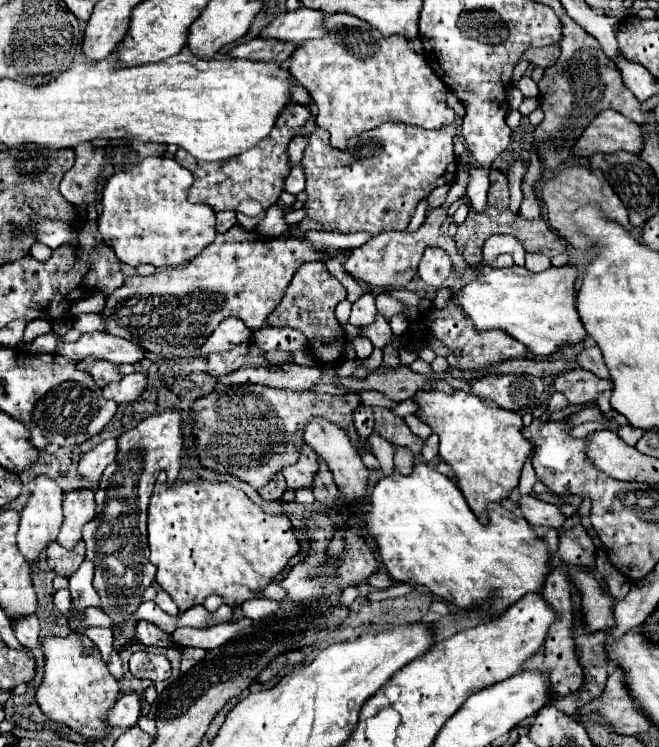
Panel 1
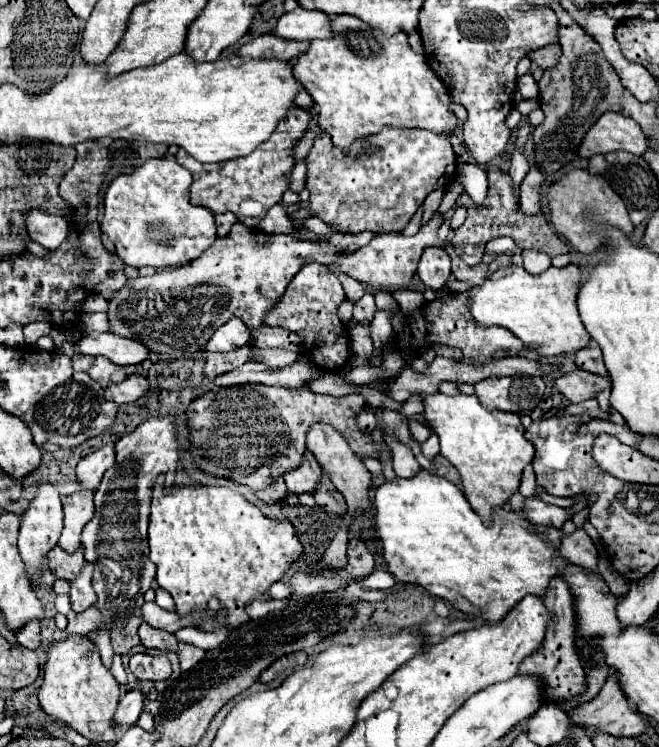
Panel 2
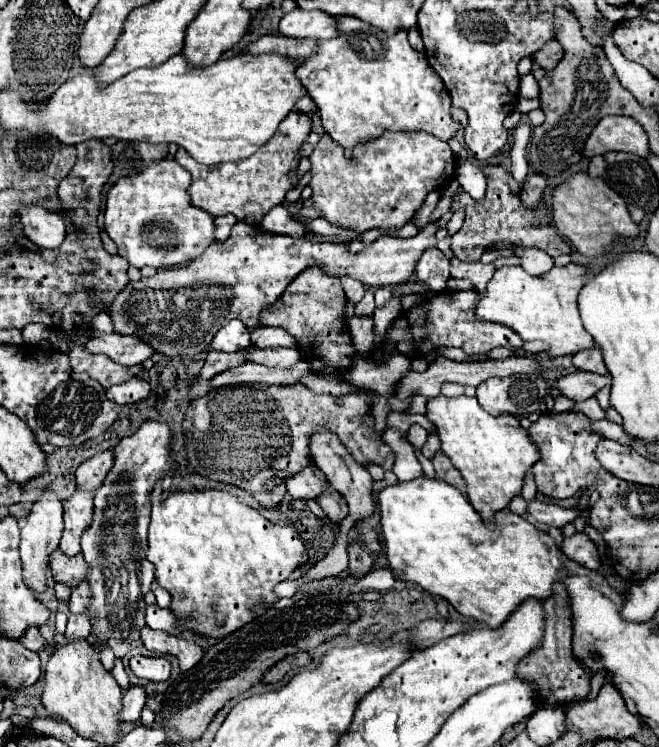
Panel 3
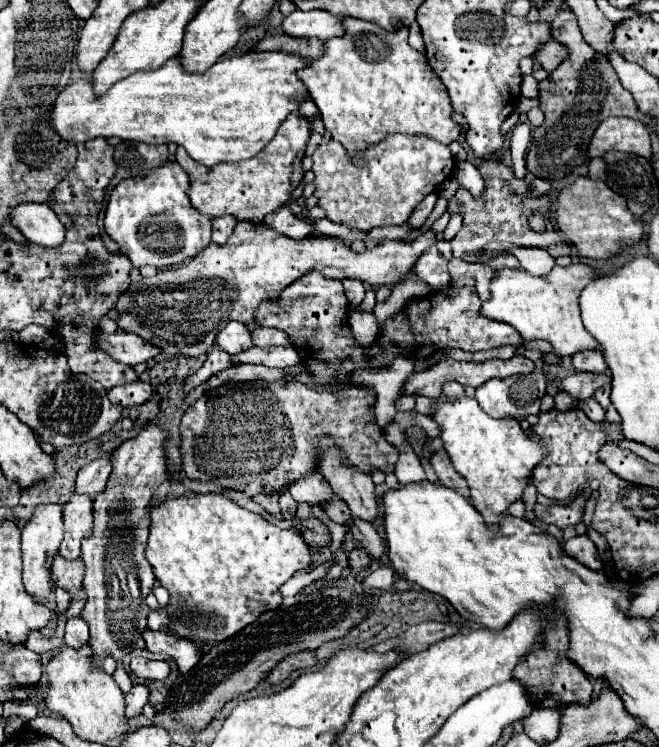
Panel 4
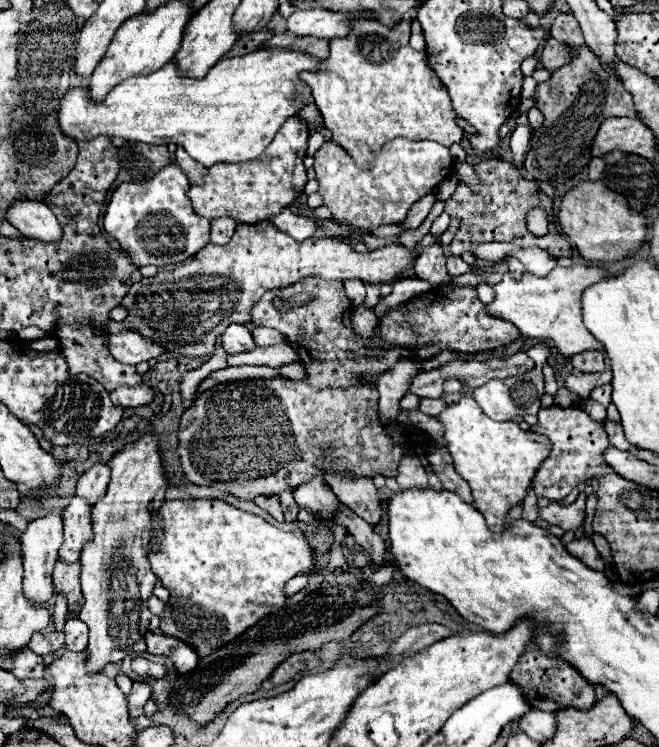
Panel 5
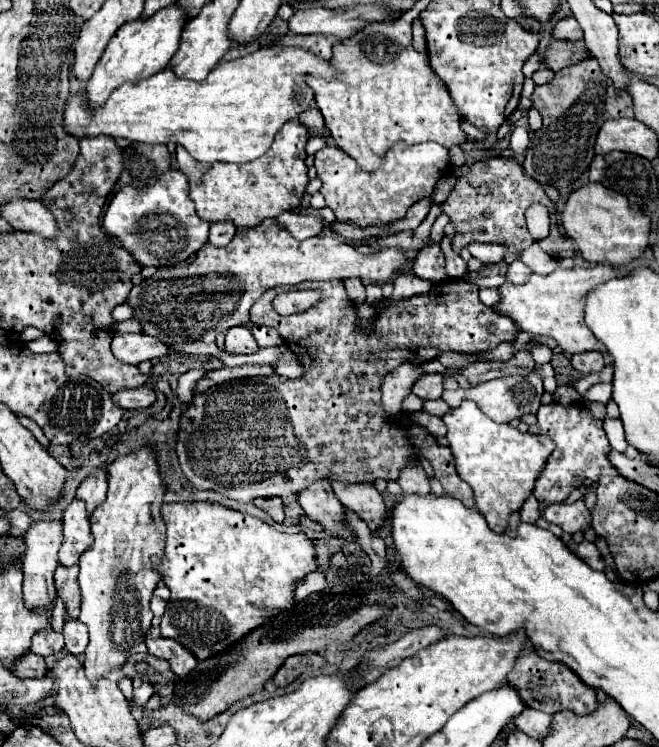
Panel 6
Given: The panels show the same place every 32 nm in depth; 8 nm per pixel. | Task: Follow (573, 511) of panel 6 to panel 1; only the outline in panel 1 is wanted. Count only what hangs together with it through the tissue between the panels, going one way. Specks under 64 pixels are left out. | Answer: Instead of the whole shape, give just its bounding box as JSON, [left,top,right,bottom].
[518,494,566,528]

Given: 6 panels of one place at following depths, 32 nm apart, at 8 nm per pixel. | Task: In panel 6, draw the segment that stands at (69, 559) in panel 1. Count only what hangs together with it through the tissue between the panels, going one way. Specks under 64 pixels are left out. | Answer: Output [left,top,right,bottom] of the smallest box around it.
[54,564,80,618]

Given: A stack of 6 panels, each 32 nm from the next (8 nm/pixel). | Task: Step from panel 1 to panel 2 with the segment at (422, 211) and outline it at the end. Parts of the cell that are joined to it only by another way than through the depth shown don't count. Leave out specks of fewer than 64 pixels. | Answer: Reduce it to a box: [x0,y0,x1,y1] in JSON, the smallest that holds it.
[402,205,423,236]

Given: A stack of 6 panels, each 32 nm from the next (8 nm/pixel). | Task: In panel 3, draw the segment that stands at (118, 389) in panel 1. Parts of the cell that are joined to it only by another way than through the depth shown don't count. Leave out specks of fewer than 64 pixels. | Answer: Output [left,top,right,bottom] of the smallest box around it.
[106,376,150,404]

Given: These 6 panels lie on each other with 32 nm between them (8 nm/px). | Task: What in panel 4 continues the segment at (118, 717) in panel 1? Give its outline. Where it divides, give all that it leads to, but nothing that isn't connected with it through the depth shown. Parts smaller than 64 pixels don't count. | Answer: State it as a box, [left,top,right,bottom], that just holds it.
[126,684,148,718]

